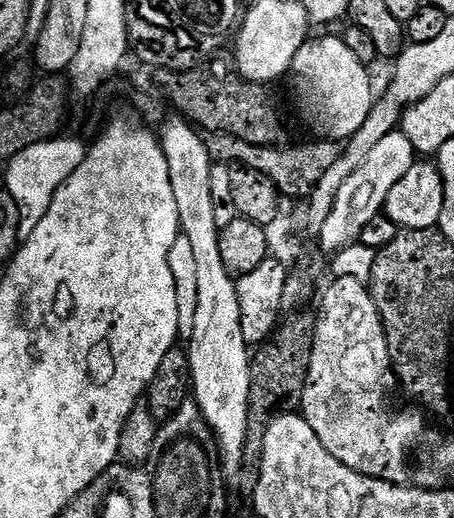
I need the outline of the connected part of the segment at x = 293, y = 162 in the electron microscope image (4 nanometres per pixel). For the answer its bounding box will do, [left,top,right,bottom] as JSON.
[206,134,341,200]

